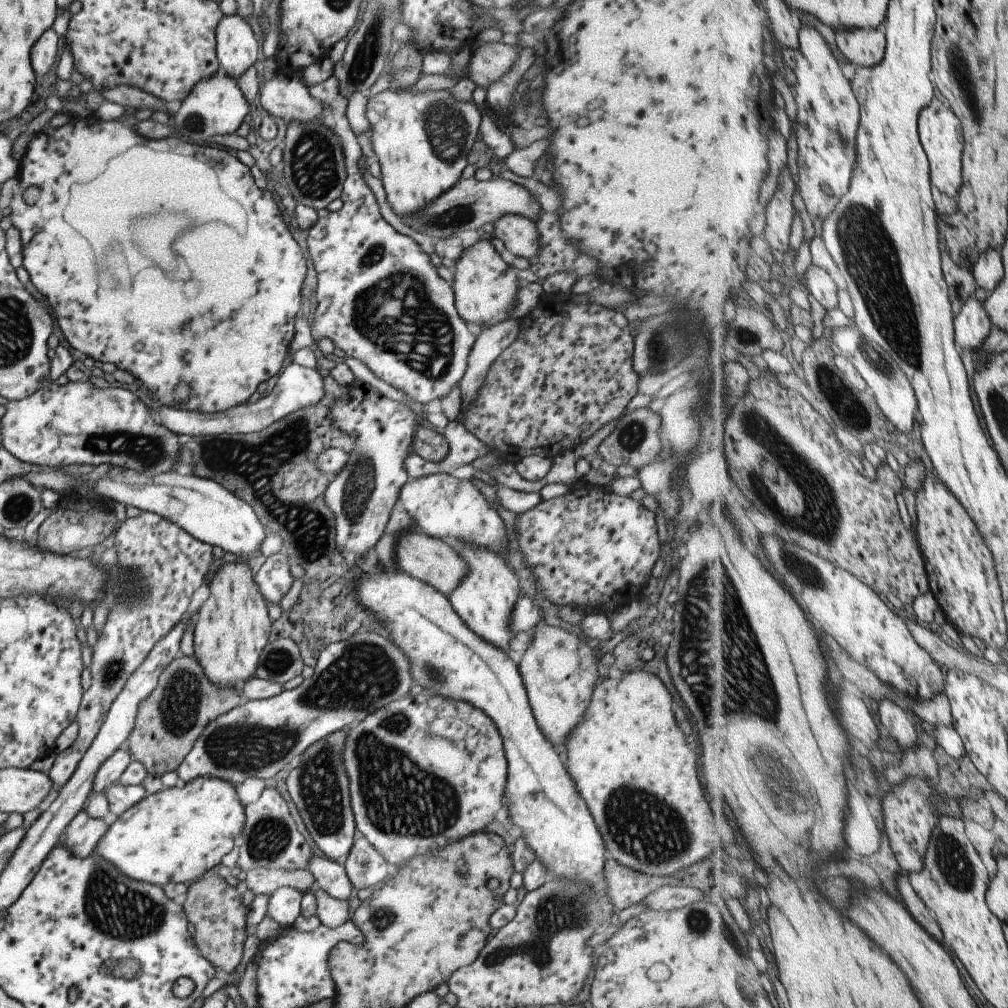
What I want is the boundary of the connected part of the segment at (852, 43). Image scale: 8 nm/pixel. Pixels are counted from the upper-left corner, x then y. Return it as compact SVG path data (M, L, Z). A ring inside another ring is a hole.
M880 30L838 32L838 44L846 57L861 68L880 66L888 54L888 34Z

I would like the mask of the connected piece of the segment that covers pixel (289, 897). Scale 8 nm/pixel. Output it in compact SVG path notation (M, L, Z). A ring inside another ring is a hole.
M283 887L268 894L266 916L272 918L279 926L293 926L301 910L302 890Z

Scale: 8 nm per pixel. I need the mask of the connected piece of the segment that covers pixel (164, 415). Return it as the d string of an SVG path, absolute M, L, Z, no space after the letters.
M292 362L287 368L284 368L284 372L278 374L277 382L270 394L254 404L244 403L224 412L210 414L183 411L179 408L172 408L172 406L161 405L156 418L163 426L178 436L241 435L264 430L278 419L288 416L296 408L306 408L306 406L316 404L322 396L324 396L324 380L322 380L320 372L315 368L300 366Z

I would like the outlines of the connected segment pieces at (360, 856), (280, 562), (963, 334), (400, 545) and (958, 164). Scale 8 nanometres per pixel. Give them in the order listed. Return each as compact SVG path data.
M364 837L354 840L342 863L356 890L380 886L392 874L389 862Z
M277 552L267 557L254 577L254 582L268 605L280 604L284 594L290 590L294 582L294 576L290 570L291 564L284 552Z
M973 296L964 306L962 314L956 317L956 344L960 352L964 348L970 351L979 349L994 330L984 303Z
M417 527L410 528L398 536L394 558L399 569L420 582L430 584L447 597L462 582L462 578L468 572L468 564L456 552L455 546L451 545L449 541L428 536Z
M936 98L920 112L918 132L924 150L932 162L932 185L938 187L942 193L958 200L960 190L966 184L964 173L964 152L966 152L966 130L962 118L952 108L952 104L942 98Z

